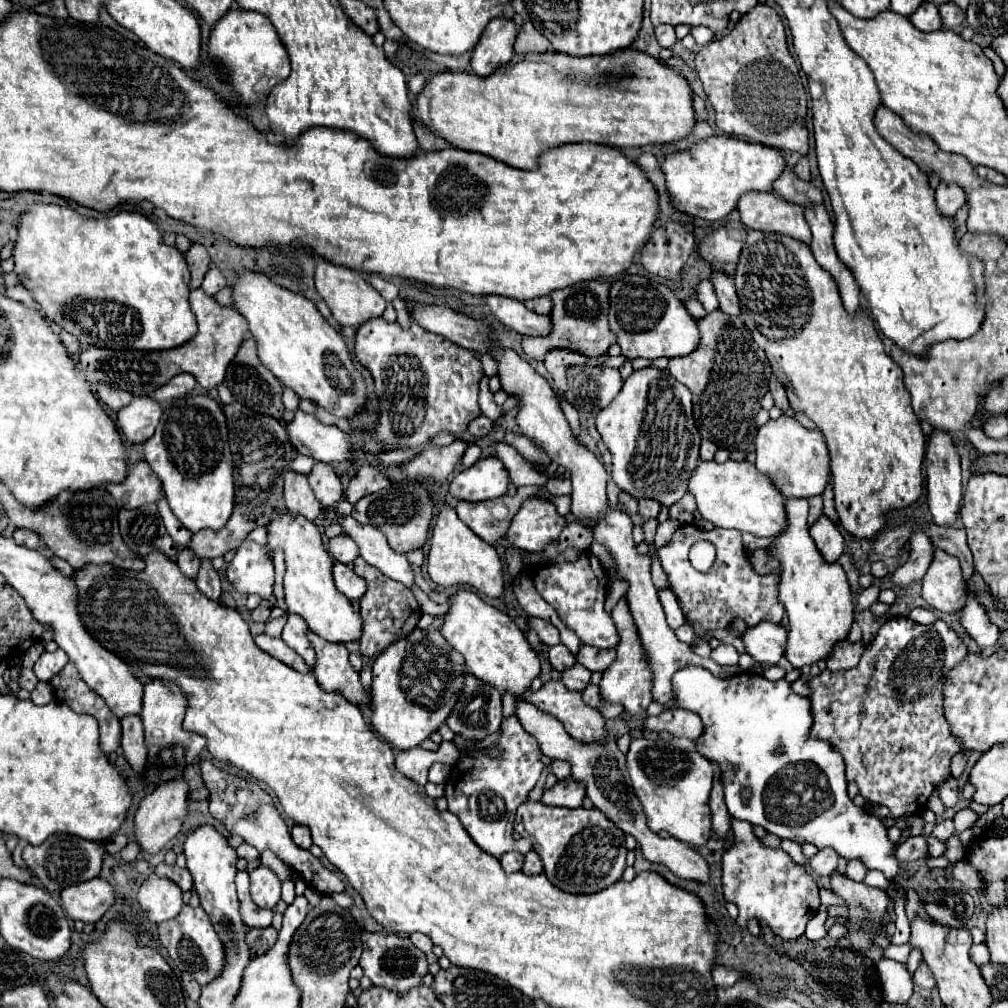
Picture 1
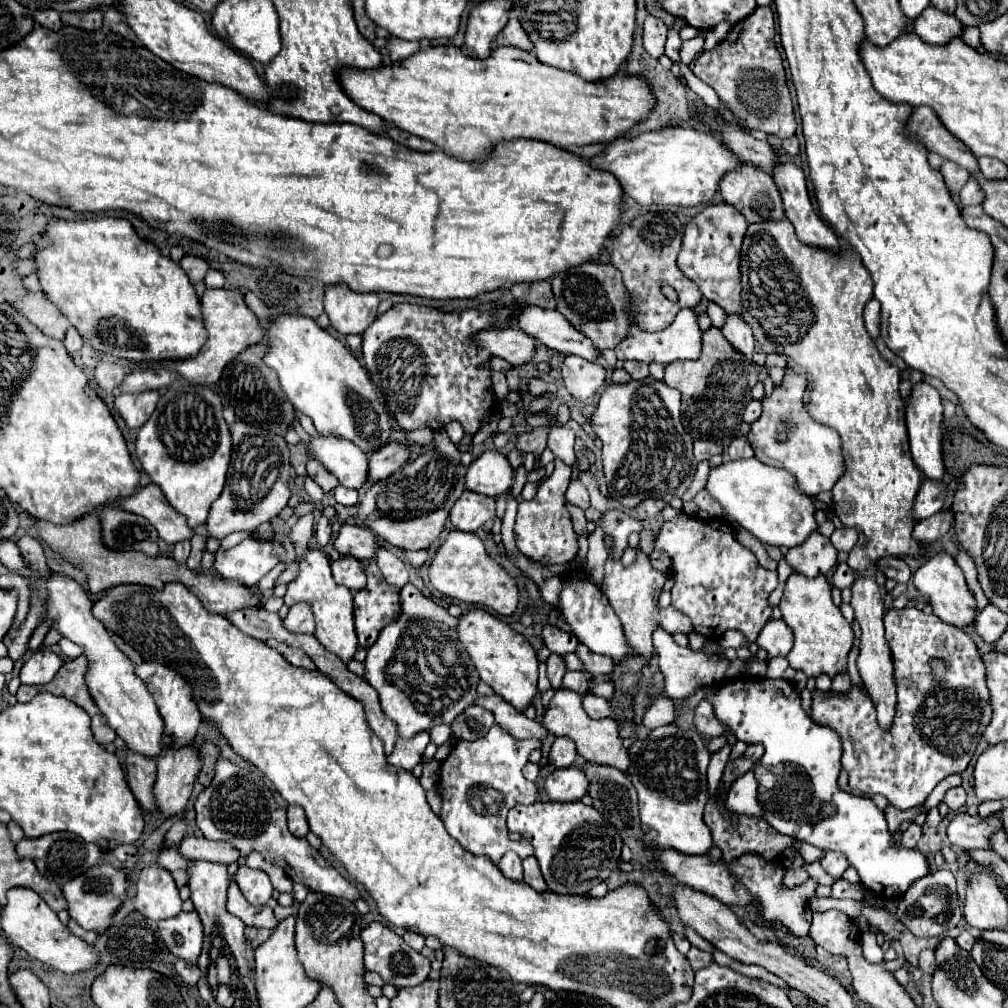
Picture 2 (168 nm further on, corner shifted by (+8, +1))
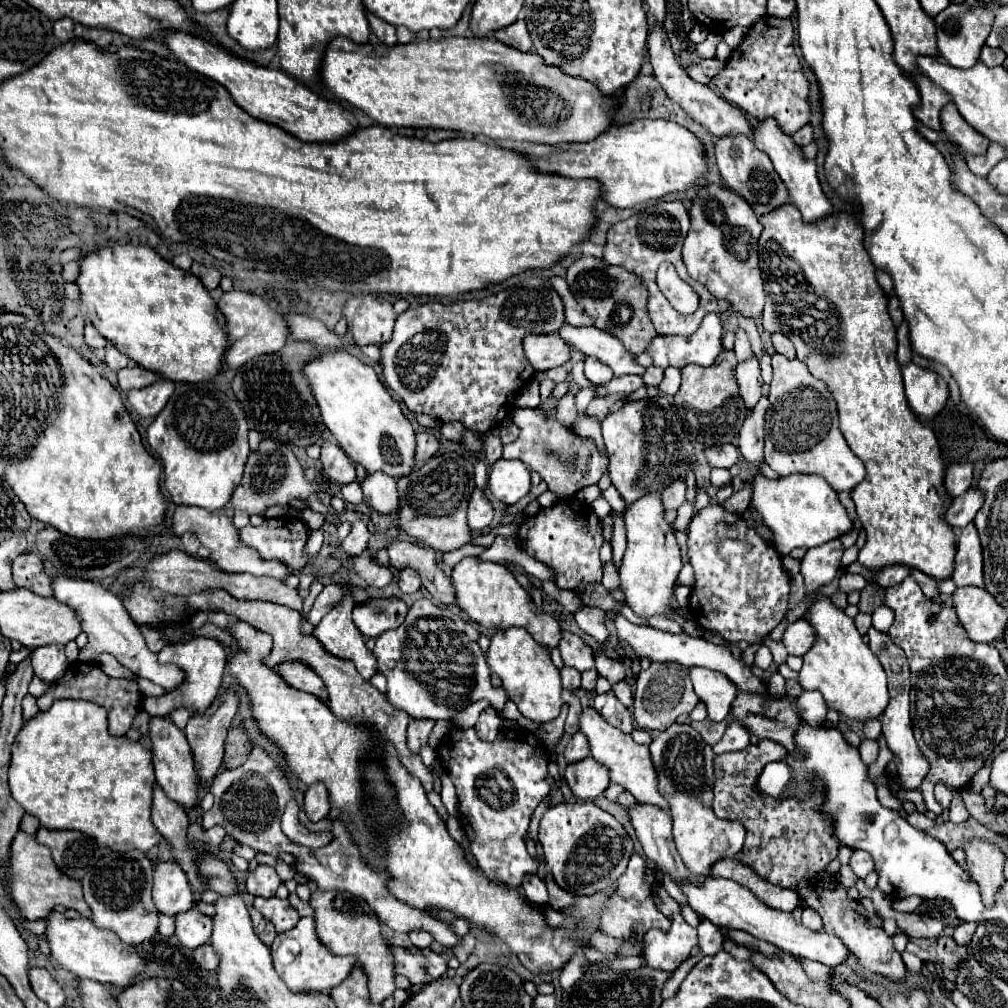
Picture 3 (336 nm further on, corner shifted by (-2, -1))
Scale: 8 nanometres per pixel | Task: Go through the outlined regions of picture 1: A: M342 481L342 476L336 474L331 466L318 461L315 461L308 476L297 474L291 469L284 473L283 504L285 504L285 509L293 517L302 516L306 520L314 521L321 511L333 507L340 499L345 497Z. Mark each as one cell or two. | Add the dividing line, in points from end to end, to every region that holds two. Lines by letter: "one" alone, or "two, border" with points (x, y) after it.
A: two, border (307, 476), (309, 487), (324, 509)

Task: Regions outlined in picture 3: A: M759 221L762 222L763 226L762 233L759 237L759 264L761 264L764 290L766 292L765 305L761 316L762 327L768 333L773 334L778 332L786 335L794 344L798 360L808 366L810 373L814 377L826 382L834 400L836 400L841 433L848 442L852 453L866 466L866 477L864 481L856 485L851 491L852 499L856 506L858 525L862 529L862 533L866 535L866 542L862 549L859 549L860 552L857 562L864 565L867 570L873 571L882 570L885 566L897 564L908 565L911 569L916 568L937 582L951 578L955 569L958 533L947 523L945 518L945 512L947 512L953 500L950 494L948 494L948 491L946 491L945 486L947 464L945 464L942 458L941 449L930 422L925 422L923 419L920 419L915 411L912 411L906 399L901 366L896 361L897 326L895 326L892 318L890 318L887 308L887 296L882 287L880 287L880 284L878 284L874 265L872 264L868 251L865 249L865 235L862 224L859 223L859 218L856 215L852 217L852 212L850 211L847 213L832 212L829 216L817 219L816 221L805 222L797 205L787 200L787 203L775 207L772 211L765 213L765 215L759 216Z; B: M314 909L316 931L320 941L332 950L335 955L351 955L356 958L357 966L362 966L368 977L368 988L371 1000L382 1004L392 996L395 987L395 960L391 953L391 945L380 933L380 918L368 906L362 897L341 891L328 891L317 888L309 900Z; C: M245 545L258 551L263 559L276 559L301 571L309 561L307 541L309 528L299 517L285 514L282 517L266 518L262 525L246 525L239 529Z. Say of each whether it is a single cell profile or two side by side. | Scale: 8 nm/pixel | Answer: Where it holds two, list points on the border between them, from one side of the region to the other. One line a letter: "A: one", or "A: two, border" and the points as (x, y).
A: one
B: one
C: one

